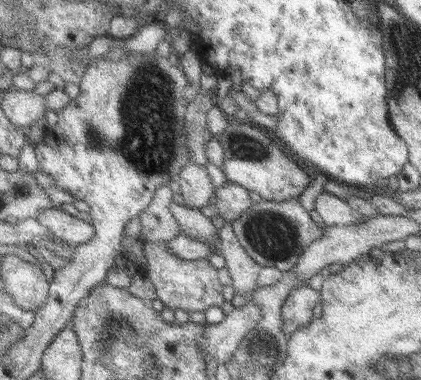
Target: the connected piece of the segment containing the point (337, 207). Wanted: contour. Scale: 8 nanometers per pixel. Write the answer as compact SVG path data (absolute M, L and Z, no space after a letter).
M321 191L314 198L313 210L319 215L325 226L352 226L352 224L358 224L358 222L364 220L364 217L358 211L348 207L346 201L325 191Z

